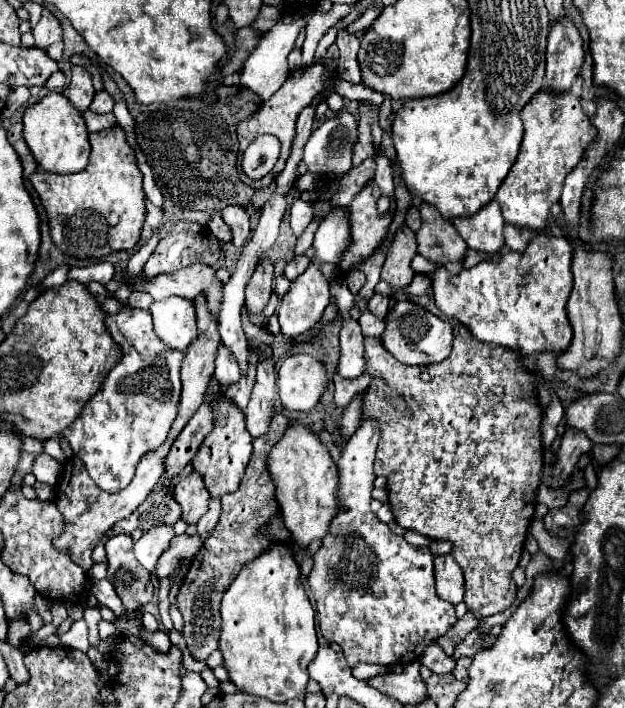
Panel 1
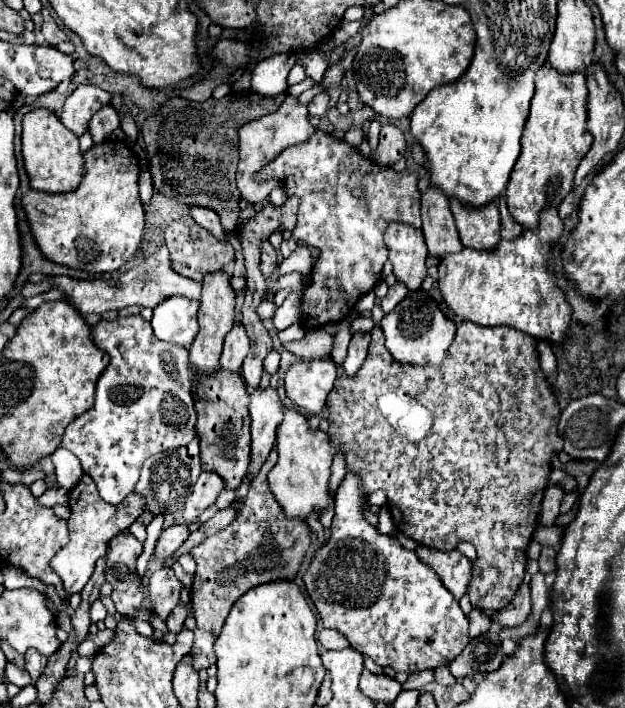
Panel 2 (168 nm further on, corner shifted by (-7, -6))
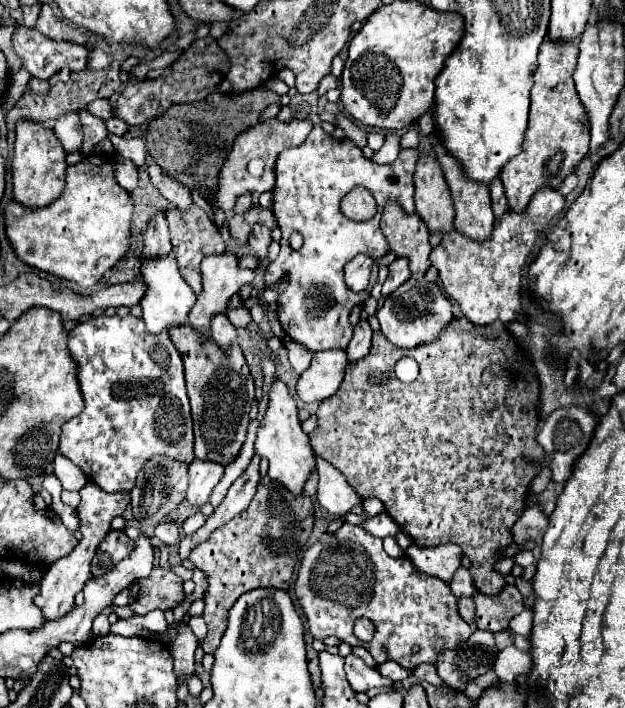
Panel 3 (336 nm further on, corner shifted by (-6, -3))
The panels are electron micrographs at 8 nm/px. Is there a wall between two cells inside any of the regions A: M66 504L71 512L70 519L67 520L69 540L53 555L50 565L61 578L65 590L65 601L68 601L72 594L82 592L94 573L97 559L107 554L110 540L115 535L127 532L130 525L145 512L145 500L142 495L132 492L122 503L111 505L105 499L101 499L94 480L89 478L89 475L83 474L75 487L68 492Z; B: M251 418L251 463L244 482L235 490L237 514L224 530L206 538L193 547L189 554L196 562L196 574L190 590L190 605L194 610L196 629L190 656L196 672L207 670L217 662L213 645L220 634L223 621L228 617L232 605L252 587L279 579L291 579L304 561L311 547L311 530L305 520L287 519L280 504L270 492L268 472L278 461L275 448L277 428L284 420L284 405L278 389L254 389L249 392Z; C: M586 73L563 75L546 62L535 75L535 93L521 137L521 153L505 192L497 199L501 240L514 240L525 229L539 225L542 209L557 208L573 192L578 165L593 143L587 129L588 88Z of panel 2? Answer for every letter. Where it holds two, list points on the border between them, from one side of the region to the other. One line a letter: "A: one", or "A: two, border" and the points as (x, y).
A: one
B: two, border (274, 446), (251, 477), (244, 496), (236, 501)
C: two, border (504, 193), (506, 209), (524, 229)

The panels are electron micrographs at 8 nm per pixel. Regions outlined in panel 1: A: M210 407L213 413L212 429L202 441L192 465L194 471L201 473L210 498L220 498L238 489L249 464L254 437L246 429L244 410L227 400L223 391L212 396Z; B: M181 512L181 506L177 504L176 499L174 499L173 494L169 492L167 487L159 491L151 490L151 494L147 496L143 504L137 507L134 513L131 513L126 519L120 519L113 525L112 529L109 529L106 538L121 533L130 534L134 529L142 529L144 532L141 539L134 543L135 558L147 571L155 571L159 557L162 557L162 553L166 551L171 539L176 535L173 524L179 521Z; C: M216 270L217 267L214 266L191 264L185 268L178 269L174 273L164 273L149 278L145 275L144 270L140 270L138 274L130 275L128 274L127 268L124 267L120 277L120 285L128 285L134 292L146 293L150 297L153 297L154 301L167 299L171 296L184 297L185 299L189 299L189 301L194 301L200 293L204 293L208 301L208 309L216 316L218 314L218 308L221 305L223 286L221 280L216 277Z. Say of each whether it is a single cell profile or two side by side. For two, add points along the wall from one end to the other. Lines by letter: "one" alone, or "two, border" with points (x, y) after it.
A: one
B: two, border (172, 526), (164, 524), (148, 528), (144, 532)
C: one

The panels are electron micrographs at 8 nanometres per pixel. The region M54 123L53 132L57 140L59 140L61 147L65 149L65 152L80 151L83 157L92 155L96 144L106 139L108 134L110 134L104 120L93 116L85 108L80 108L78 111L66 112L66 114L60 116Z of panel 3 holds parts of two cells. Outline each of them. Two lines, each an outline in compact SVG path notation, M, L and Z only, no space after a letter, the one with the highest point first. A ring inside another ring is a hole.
M85 108L78 109L78 115L82 127L81 130L84 133L80 152L82 152L83 157L87 157L93 154L96 144L106 139L110 132L107 130L102 118L93 116Z
M72 111L66 112L54 122L53 132L65 152L77 152L81 149L84 133L79 119L78 111Z

